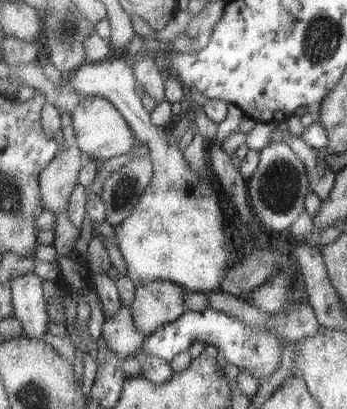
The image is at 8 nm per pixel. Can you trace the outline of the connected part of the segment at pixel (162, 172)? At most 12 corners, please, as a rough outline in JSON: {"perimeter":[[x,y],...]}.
{"perimeter":[[124,56],[67,79],[150,149],[152,183],[113,227],[137,286],[222,291],[235,260],[212,169],[152,123]]}

